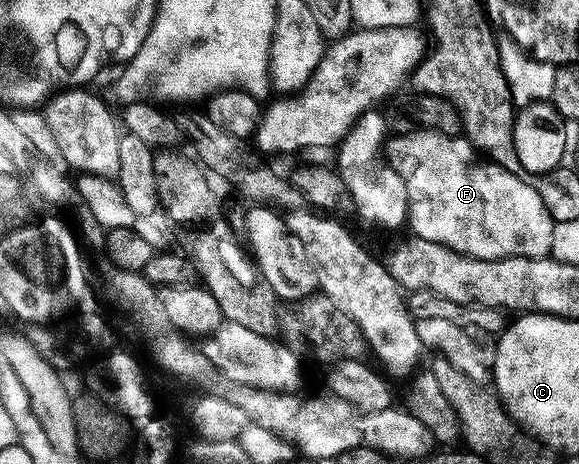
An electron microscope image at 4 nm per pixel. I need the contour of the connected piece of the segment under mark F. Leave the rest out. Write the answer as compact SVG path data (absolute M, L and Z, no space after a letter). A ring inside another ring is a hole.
M415 130L386 143L387 162L404 178L408 194L406 223L412 226L411 234L415 238L434 241L460 255L469 255L471 259L509 259L515 255L543 259L551 252L554 224L546 205L542 205L542 197L538 197L527 178L485 161L467 137Z

